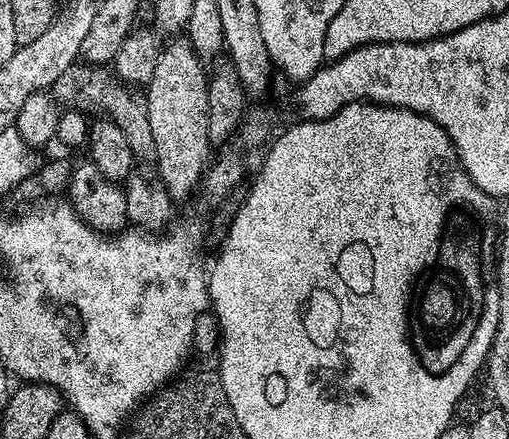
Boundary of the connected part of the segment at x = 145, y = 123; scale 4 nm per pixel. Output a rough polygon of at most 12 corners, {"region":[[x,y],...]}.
{"region":[[77,61],[50,94],[114,121],[132,156],[155,164],[147,94]]}

